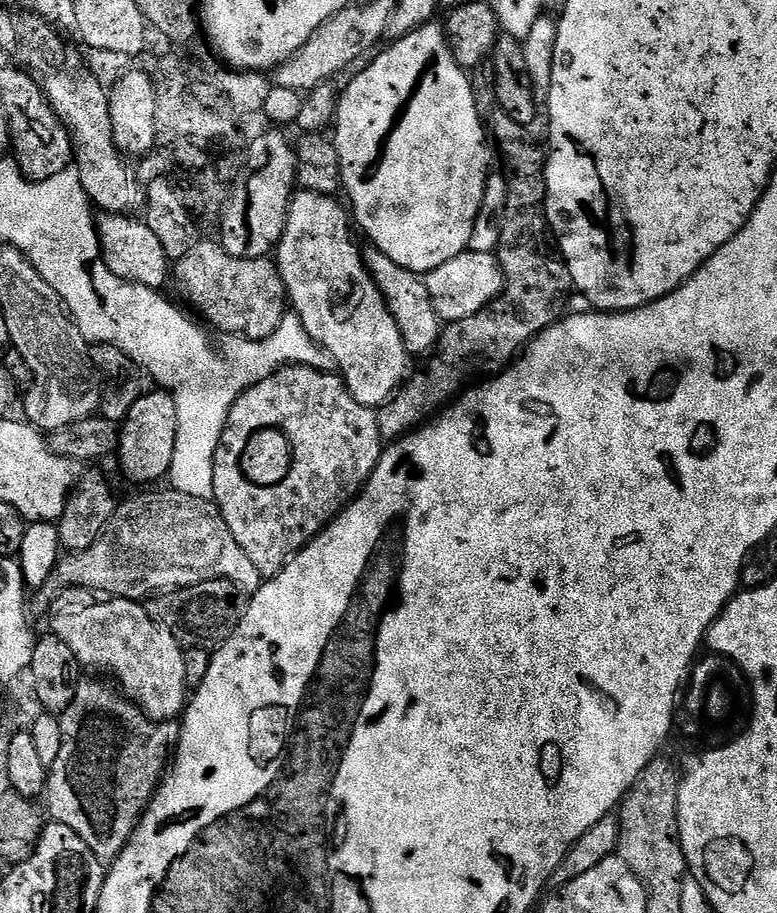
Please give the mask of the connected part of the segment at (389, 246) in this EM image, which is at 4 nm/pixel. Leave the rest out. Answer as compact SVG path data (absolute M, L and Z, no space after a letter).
M436 22L423 24L418 31L411 32L400 40L391 41L385 52L377 51L363 65L365 68L345 86L344 92L342 88L336 101L334 117L334 129L336 128L334 143L340 163L340 183L343 195L348 195L347 203L350 205L350 212L355 223L357 220L361 230L372 239L371 247L386 254L386 258L390 258L390 262L417 274L427 274L430 270L442 266L442 262L450 262L450 258L468 251L470 234L474 234L474 222L478 218L478 210L482 206L482 194L490 175L488 148L484 145L485 121L476 109L476 92L474 87L472 88L471 82L468 81L469 73L458 66L458 62L450 50L445 29L441 25L439 28L438 24Z

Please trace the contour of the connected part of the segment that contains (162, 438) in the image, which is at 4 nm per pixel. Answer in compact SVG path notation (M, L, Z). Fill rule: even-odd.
M163 390L145 391L134 402L134 410L122 421L120 434L120 468L136 484L152 486L155 480L164 480L174 462L174 442L176 441L176 423L178 410L174 398Z

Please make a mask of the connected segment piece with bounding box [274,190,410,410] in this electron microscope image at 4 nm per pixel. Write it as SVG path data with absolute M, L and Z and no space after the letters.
M303 190L297 191L288 202L288 217L284 223L284 233L280 239L280 243L274 249L274 261L281 281L284 284L287 303L290 305L291 311L302 322L302 326L306 330L308 337L315 342L317 348L323 350L326 356L329 356L336 363L337 369L335 368L335 371L338 373L340 379L344 381L344 385L348 387L349 394L362 406L376 410L387 404L400 391L410 372L410 367L408 368L410 357L404 345L404 339L398 330L398 322L394 322L392 312L388 309L388 302L381 295L378 286L368 273L368 266L365 257L362 255L362 248L360 252L359 246L352 241L352 232L348 229L348 220L350 224L349 209L343 203L340 205L338 201L339 199L336 196L323 196L317 192L305 192Z

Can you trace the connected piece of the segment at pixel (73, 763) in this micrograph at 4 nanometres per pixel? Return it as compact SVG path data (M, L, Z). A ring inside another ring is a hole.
M81 679L74 702L58 716L62 726L62 746L58 750L58 759L50 765L46 789L47 811L50 816L52 811L51 819L70 826L70 830L74 830L74 834L78 834L102 862L115 860L128 845L128 839L140 825L144 811L166 775L170 753L178 739L175 723L153 720L137 704L121 698L117 689L112 688L107 688L100 680Z

